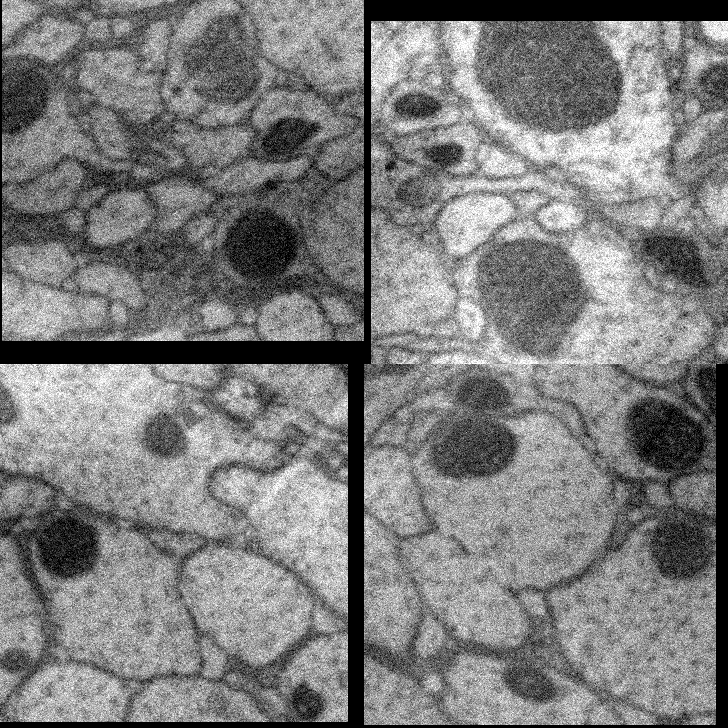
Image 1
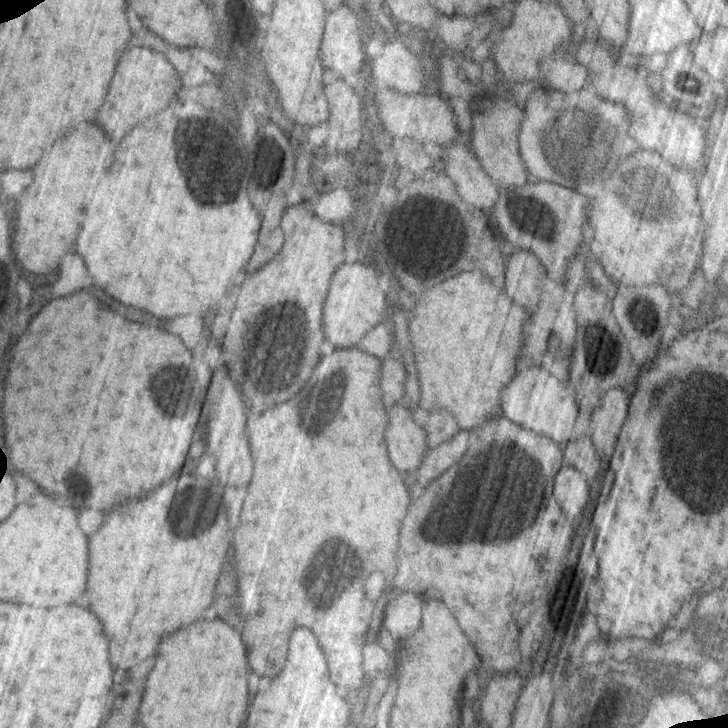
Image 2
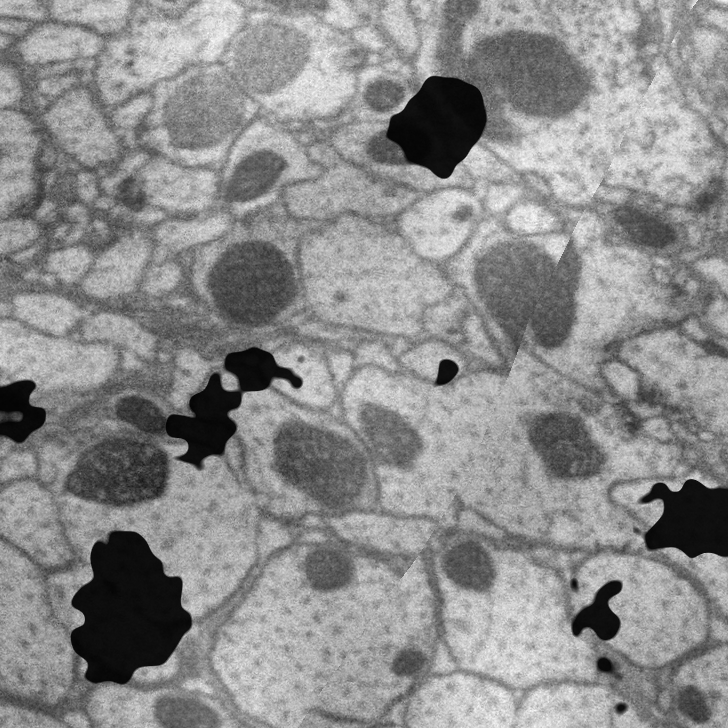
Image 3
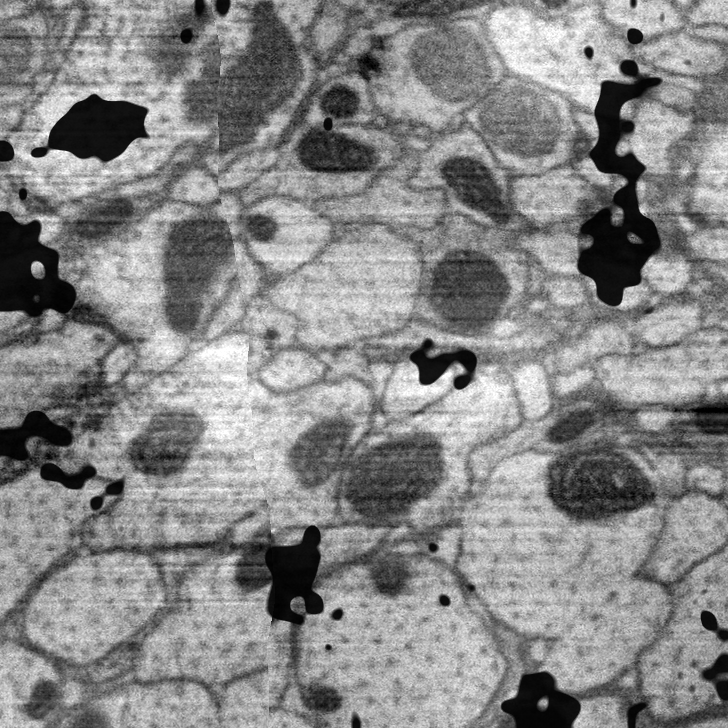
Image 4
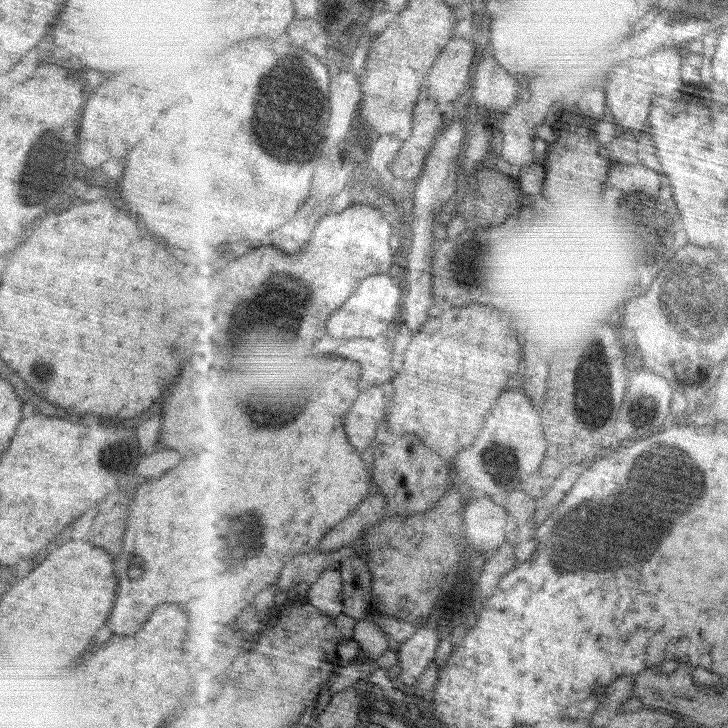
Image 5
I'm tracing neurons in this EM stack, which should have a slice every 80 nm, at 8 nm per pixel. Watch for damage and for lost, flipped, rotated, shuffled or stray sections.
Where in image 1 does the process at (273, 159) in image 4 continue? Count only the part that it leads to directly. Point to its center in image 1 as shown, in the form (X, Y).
(493, 161)

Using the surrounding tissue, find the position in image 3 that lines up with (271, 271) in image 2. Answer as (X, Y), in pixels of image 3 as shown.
(240, 439)

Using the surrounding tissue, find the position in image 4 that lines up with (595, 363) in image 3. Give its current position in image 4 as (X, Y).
(139, 355)

